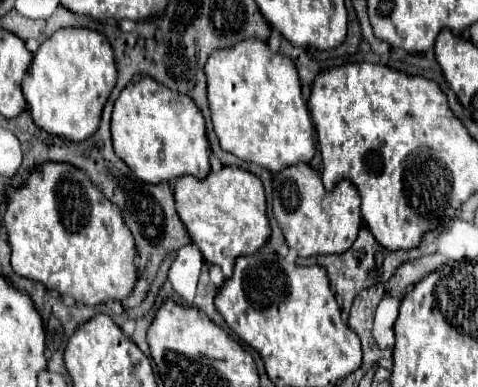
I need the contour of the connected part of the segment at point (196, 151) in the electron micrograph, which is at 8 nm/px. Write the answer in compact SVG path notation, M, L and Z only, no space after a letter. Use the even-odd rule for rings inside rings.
M144 77L130 83L114 103L112 141L116 155L144 183L170 183L182 175L204 179L210 173L206 121L194 99Z

